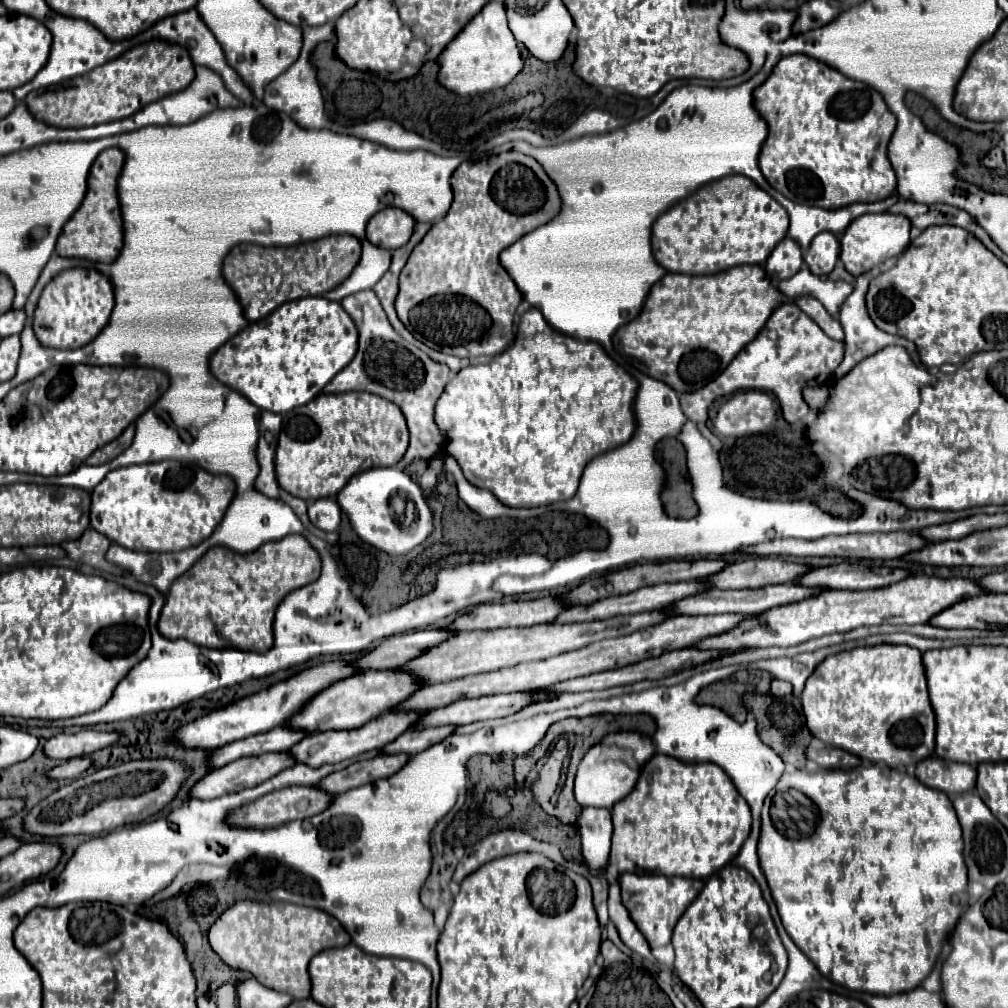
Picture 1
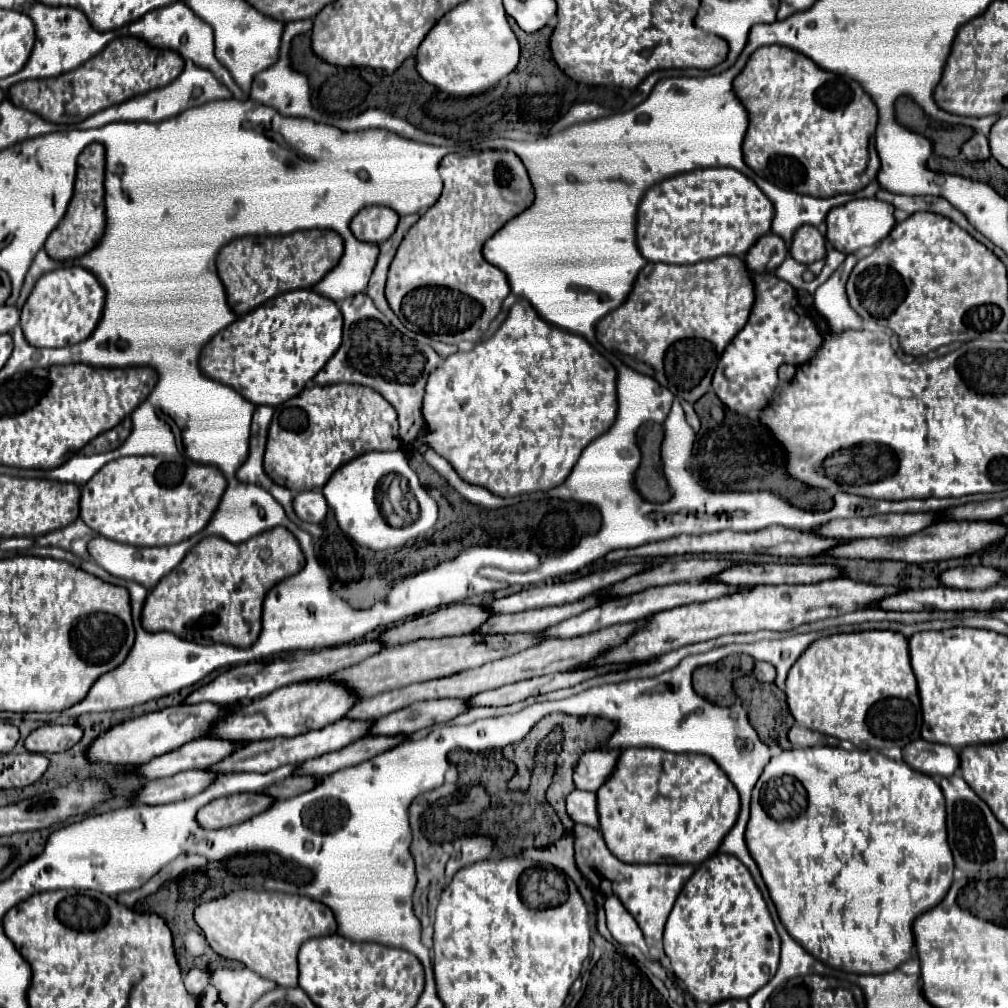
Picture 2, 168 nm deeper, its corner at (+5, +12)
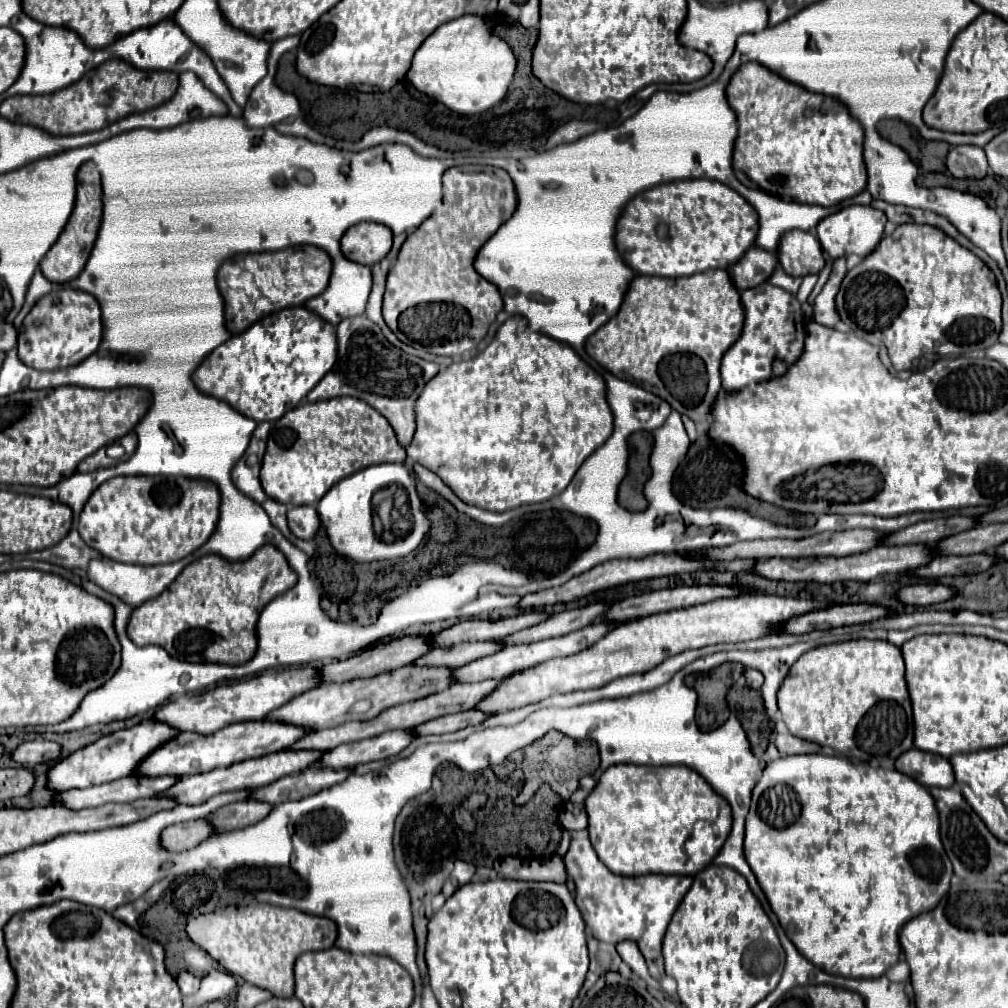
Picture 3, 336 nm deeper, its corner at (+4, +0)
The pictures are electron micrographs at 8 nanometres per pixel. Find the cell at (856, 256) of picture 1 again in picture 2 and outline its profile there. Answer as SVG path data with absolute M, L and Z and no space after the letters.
M855 198L843 206L831 208L825 222L827 222L827 242L837 248L843 254L851 254L863 246L875 246L879 240L883 240L895 226L893 218L893 206L887 202L881 202L877 198Z

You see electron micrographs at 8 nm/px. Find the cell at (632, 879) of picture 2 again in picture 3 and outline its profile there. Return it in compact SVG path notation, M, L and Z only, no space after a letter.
M580 830L572 834L572 842L564 856L564 864L566 864L568 878L572 878L576 886L576 904L586 924L592 928L594 938L608 944L634 940L646 960L656 960L662 956L662 938L672 920L672 914L676 912L688 888L692 886L692 876L614 874L596 856L590 844L588 830Z

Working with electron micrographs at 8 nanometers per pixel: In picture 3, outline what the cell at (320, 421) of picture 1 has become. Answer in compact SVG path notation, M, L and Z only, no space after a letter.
M354 396L306 402L272 422L260 480L268 498L292 506L316 504L336 482L372 464L406 462L388 420Z

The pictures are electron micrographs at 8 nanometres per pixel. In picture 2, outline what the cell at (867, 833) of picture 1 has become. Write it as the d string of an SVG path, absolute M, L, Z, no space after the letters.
M815 746L815 748L791 748L781 752L779 756L771 758L765 766L759 782L755 784L751 796L751 818L747 824L747 848L751 850L751 858L755 858L761 876L769 888L769 894L775 902L779 918L787 932L817 960L845 970L853 974L885 974L905 960L911 958L913 950L913 932L911 924L923 912L935 908L947 894L953 882L953 856L947 844L947 830L945 830L945 798L937 782L931 776L919 774L911 770L903 760L891 760L882 753L871 750L863 752L860 749L841 750L829 746Z

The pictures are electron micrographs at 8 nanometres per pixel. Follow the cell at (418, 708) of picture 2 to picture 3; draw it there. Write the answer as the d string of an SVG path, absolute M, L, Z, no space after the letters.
M412 730L384 732L380 736L374 736L374 738L336 746L334 750L328 750L324 754L320 764L332 766L332 768L352 768L352 766L358 766L358 764L364 764L364 762L390 758L390 756L400 754L416 738L418 736L412 734Z

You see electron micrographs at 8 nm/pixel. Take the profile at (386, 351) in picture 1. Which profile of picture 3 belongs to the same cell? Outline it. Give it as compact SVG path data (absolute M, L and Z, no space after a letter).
M366 316L346 318L336 326L338 336L338 360L336 366L310 390L308 400L328 400L334 396L356 396L376 408L394 428L398 442L406 448L414 438L416 412L414 404L422 394L428 380L438 374L438 364L410 356L400 348L392 346L382 330Z

